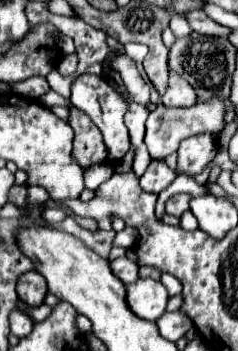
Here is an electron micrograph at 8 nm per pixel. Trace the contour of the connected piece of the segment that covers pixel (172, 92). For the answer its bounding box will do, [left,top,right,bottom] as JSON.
[162,71,196,105]

